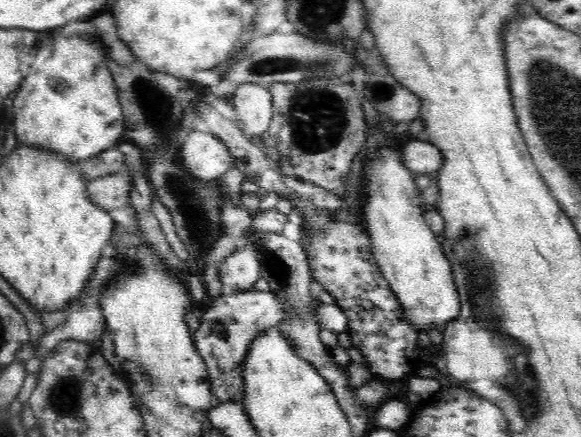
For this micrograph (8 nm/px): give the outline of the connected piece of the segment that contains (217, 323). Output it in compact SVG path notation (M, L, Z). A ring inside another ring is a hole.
M251 289L238 293L231 292L213 299L200 318L201 326L193 333L194 346L203 358L211 378L211 394L220 403L231 401L235 394L243 391L243 362L251 344L264 330L289 322L289 305L285 305L275 292L259 292Z

